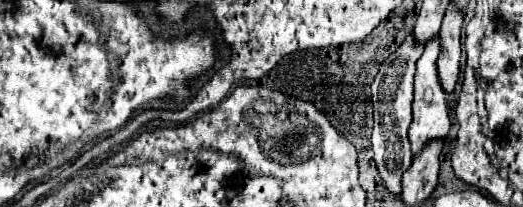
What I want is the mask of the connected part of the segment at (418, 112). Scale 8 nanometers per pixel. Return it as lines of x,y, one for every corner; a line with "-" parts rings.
433,36
427,46
423,56
417,60
417,72
415,72
415,100
413,100
413,122
409,128
409,140
413,154
417,154
431,138
437,136
447,136
451,122
449,122
449,108
447,108
447,94
443,92
439,84
439,74
437,74
437,58
439,58
439,36

